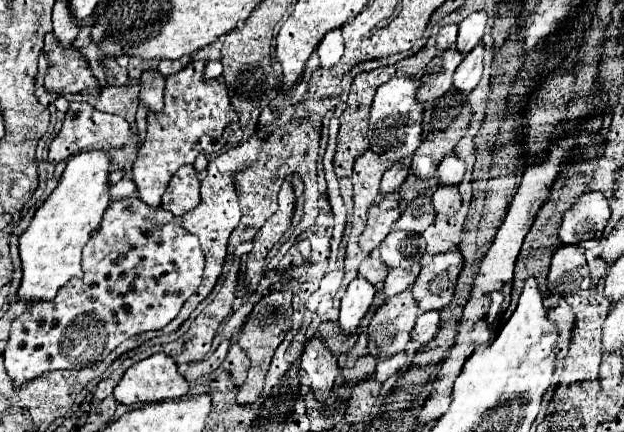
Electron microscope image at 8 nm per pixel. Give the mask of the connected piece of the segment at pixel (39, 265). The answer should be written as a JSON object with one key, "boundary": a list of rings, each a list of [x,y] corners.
{"boundary":[[[84,151],[72,157],[64,169],[62,181],[52,191],[48,201],[36,211],[26,233],[20,235],[20,257],[24,279],[18,291],[18,301],[50,301],[58,289],[74,277],[82,277],[80,255],[92,231],[98,229],[104,211],[110,203],[110,157],[106,151]]]}

